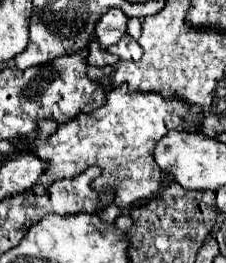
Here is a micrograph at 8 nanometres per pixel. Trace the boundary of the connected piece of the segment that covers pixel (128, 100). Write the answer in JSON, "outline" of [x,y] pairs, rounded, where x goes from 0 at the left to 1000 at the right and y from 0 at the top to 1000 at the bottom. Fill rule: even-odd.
{"outline":[[[553,327],[491,342],[473,357],[473,395],[403,433],[350,433],[332,456],[261,471],[261,487],[208,525],[146,525],[137,555],[102,555],[119,578],[173,593],[181,616],[208,624],[190,654],[190,700],[217,707],[252,677],[341,669],[350,646],[429,631],[447,639],[447,669],[412,692],[429,730],[465,730],[473,715],[509,722],[509,760],[465,791],[438,791],[429,814],[465,844],[509,844],[527,806],[615,760],[659,753],[695,715],[712,677],[730,669],[712,639],[677,608],[686,548],[757,494],[836,494],[889,471],[881,411],[819,403],[801,380],[757,373],[730,380],[686,350],[571,350]]]}

